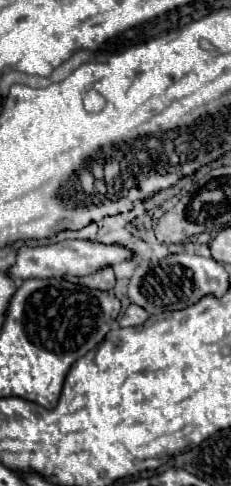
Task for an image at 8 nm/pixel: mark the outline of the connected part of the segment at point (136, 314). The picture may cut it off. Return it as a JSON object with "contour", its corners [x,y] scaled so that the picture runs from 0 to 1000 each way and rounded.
{"contour":[[[567,626],[567,630],[541,638],[541,646],[524,650],[515,671],[610,671],[636,654],[645,654],[645,646],[636,646],[610,630]]]}

